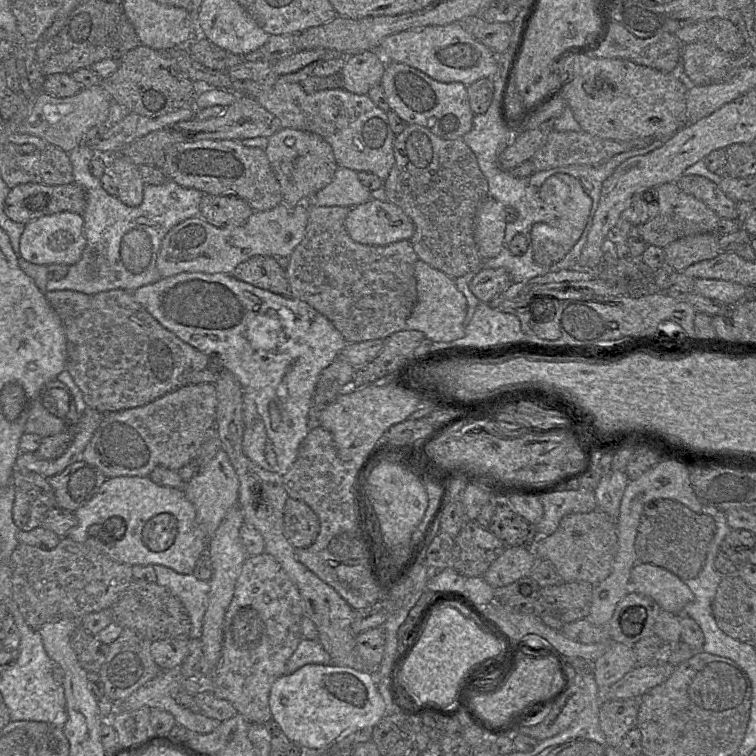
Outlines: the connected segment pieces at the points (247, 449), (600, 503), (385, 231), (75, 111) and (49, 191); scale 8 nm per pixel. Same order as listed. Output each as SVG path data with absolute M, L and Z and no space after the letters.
M259 417L253 420L252 423L248 423L243 432L242 450L246 457L261 468L277 472L277 461L276 465L272 466L268 463L265 455L267 441L265 431L264 423Z
M611 469L603 473L594 490L597 509L616 519L628 482L629 478L625 471Z
M369 199L350 208L344 225L355 242L365 245L410 240L415 232L413 221L399 206L378 199Z
M102 86L83 88L77 94L66 98L40 93L32 112L17 132L38 136L69 153L86 140L86 134L92 127L107 123L111 103L110 94Z
M76 182L54 186L20 184L10 189L4 203L5 214L22 224L65 211L83 215L85 209L86 193Z

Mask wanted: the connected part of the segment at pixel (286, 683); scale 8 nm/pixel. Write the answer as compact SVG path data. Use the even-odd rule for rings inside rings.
M306 664L274 681L269 693L272 720L306 752L324 752L344 735L374 727L385 715L377 678L364 670L334 664Z

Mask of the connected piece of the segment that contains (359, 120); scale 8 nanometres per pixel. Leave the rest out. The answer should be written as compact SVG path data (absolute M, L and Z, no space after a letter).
M280 80L255 81L262 83L261 90L256 95L248 95L254 98L261 106L279 119L282 128L291 128L311 132L321 136L328 142L333 150L334 158L338 166L352 169L356 172L367 171L377 175L383 182L389 176L395 163L393 133L387 114L379 108L368 96L359 95L344 88L325 89L314 93L307 93L299 83L287 83Z

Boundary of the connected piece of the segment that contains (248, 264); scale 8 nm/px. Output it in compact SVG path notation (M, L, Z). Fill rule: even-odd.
M254 256L238 264L232 275L241 281L264 290L286 297L291 297L291 288L283 269L270 256Z

